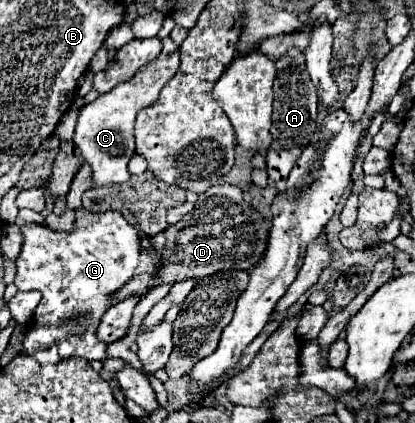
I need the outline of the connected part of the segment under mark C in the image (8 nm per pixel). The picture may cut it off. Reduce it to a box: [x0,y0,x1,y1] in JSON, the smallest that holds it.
[75,38,179,188]

